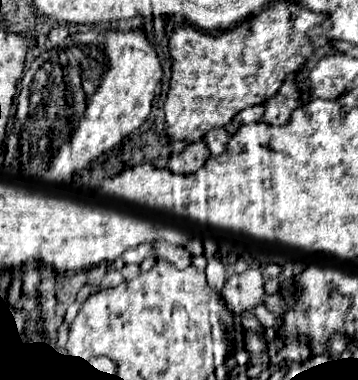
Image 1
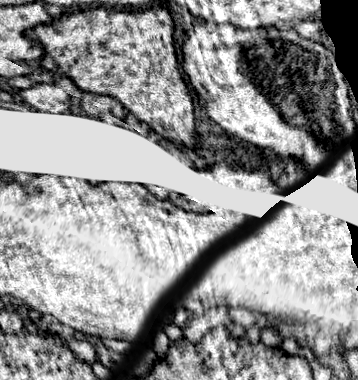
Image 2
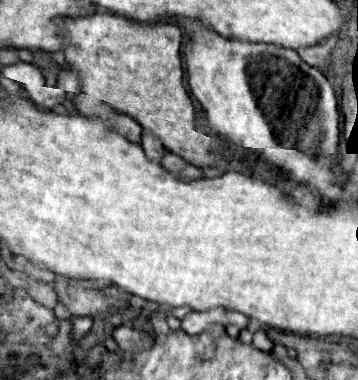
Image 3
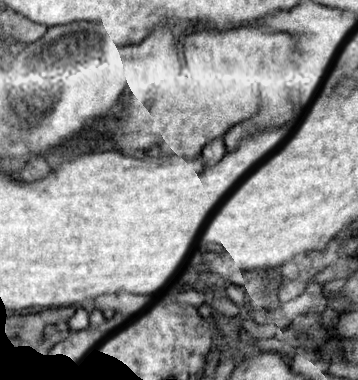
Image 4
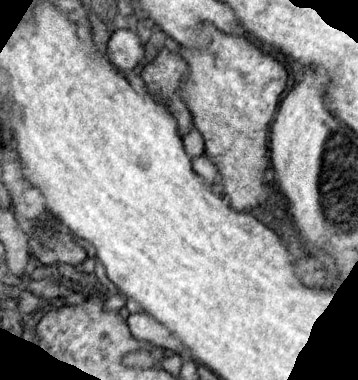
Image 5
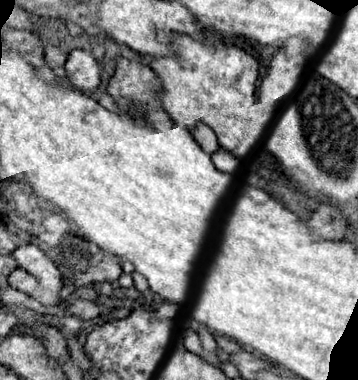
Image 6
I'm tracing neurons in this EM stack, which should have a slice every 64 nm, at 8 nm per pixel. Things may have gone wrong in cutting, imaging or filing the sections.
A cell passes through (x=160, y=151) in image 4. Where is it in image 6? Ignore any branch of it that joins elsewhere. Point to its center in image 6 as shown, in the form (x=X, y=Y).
(x=224, y=161)

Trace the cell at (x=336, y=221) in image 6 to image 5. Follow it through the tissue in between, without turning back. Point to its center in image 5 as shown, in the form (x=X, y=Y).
(x=309, y=271)

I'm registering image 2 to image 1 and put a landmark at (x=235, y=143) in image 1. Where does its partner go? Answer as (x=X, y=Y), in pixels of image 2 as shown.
(x=141, y=192)

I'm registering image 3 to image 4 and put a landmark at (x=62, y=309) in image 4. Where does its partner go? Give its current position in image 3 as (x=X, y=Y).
(x=277, y=331)

